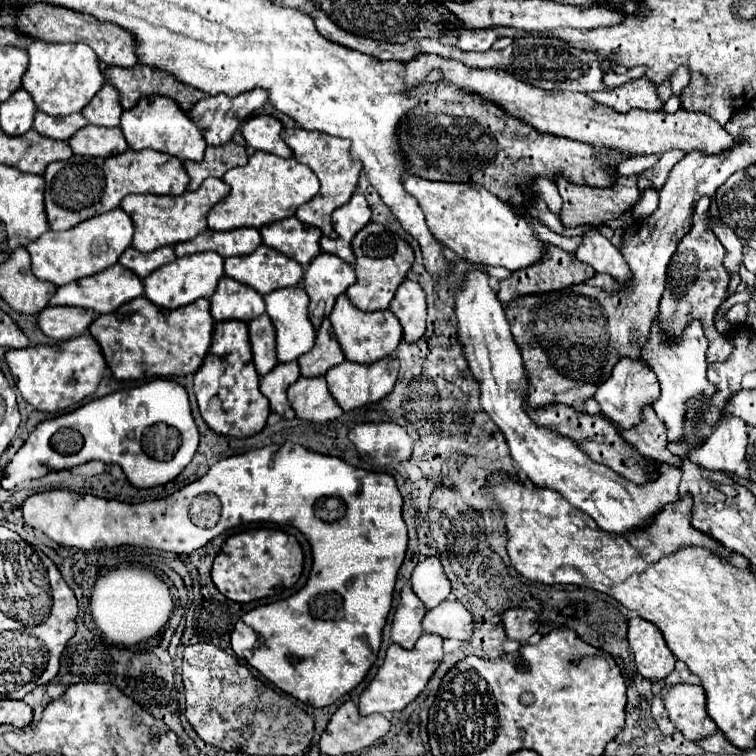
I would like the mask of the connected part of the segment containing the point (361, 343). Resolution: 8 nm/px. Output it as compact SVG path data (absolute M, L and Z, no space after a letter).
M339 295L339 299L335 301L335 307L329 315L329 321L333 325L333 331L337 335L339 345L343 347L343 353L349 361L357 361L357 363L375 363L387 355L393 355L397 345L403 339L403 331L401 325L397 321L397 317L387 309L387 311L361 311L357 309L347 295Z

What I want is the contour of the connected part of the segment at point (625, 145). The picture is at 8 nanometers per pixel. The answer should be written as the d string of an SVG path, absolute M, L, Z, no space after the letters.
M419 55L407 61L407 83L411 85L421 83L433 69L443 71L443 81L451 81L467 91L473 91L491 99L509 115L515 115L517 119L531 123L537 131L567 137L573 141L583 141L595 147L615 149L625 157L651 155L651 153L661 155L661 153L667 153L669 149L679 149L685 153L701 151L703 155L717 155L717 153L729 151L741 141L739 137L731 137L709 115L699 115L687 109L679 109L673 115L665 111L639 111L639 109L629 111L629 113L617 113L617 111L611 111L611 107L603 107L595 103L585 93L571 93L571 91L561 91L561 89L545 91L539 87L531 87L523 81L519 83L519 79L515 79L507 71L477 69L477 67L469 67L455 59L445 59L439 55Z

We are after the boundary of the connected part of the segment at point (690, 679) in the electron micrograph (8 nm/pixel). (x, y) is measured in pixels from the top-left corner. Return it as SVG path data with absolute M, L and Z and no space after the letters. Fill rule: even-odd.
M677 661L673 673L665 679L665 683L699 683L699 679L687 669L683 661Z

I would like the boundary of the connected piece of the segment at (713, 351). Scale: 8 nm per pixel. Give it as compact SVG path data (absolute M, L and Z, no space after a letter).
M699 199L695 207L695 215L693 215L695 223L691 225L691 231L681 239L675 255L671 257L671 263L667 267L667 287L663 291L663 297L659 303L659 315L655 321L669 335L681 335L683 329L687 327L687 321L693 321L693 319L701 321L705 337L709 339L707 363L723 363L723 359L731 355L733 347L731 347L731 341L715 329L713 315L725 299L725 291L729 285L729 273L723 267L725 249L715 237L707 221L707 207L709 203L703 203L703 199Z

